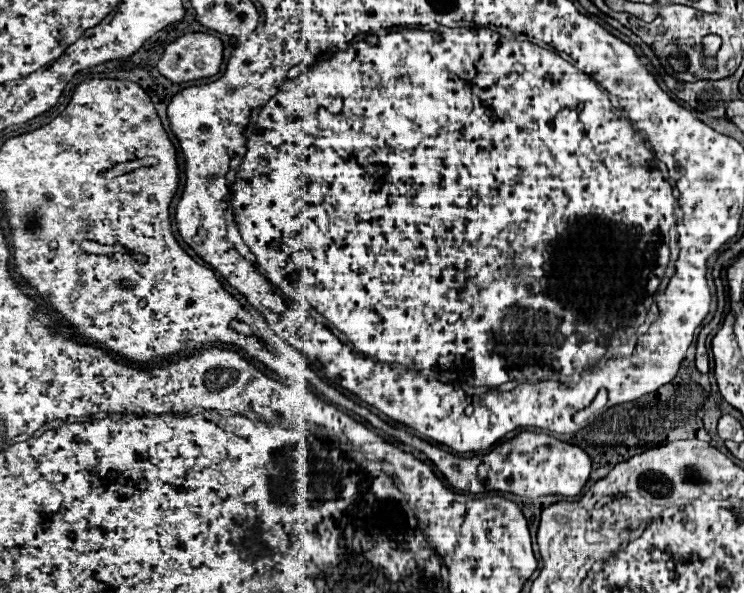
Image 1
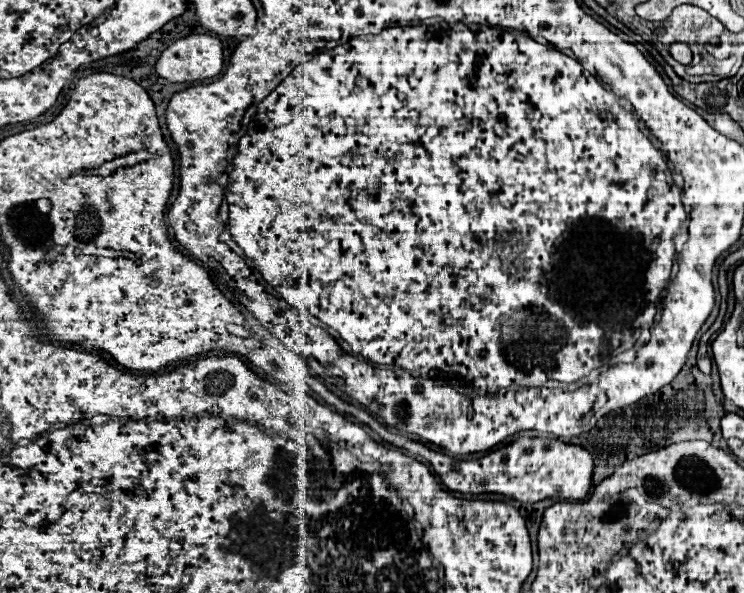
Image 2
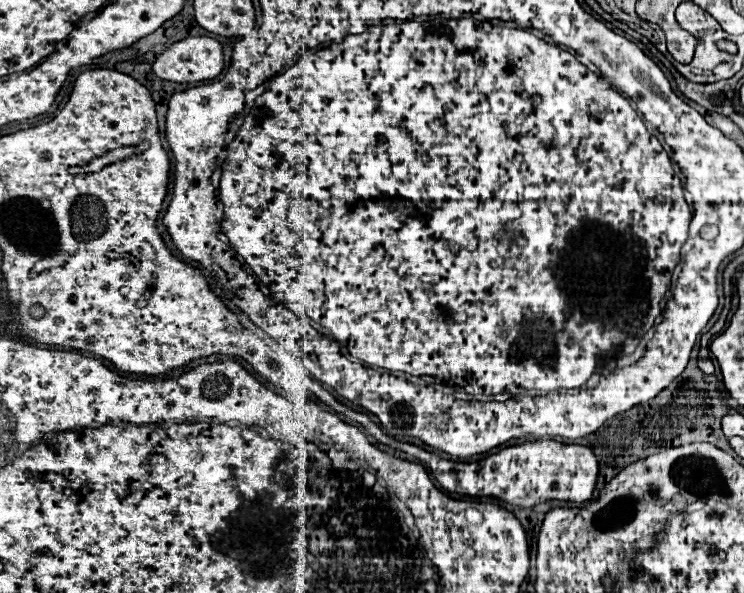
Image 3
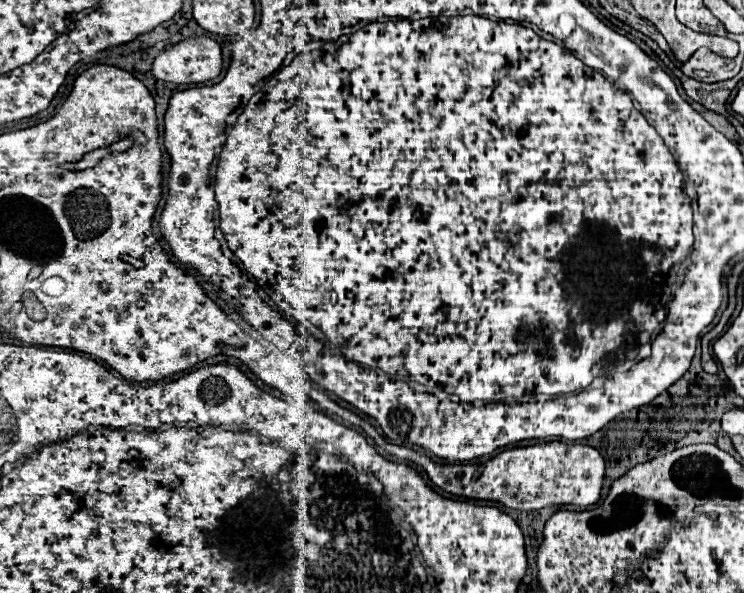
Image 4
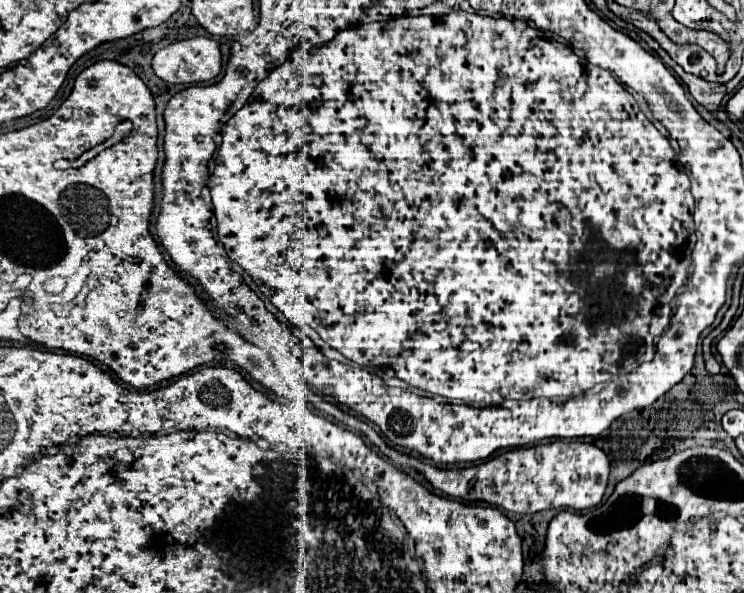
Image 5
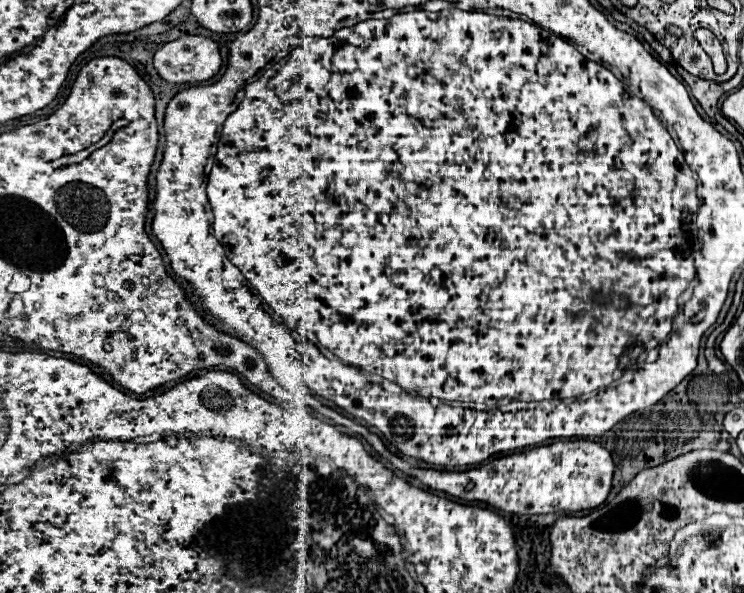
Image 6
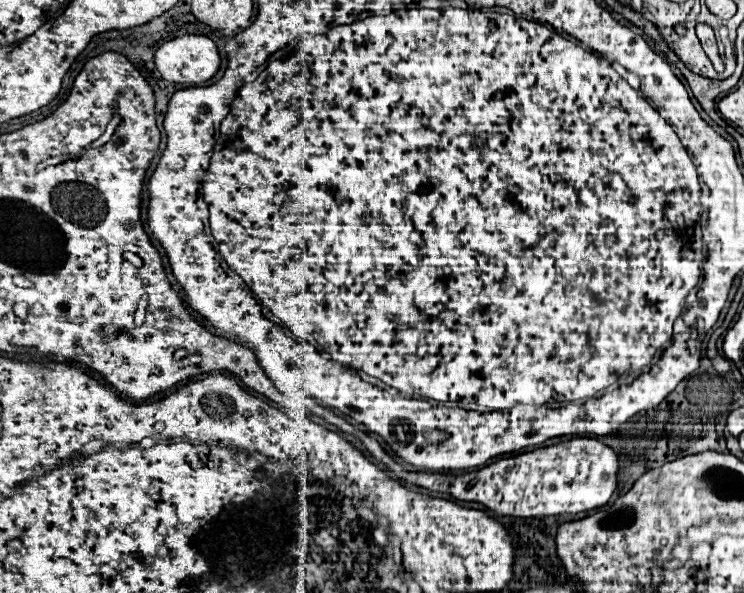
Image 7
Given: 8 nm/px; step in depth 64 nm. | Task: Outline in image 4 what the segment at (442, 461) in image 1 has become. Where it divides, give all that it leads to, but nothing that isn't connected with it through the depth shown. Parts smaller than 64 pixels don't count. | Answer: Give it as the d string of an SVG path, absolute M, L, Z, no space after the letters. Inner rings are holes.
M310 388L308 394L311 400L316 402L324 412L336 414L344 418L352 426L360 426L382 450L386 450L392 456L398 456L404 462L416 462L428 478L442 488L444 492L464 496L464 498L480 498L480 500L494 500L502 502L506 508L530 512L540 510L544 506L556 506L556 504L574 504L574 506L590 506L600 500L602 482L604 482L604 458L602 454L584 444L564 444L564 442L546 442L527 447L516 447L498 454L496 458L474 464L474 466L442 466L428 460L424 454L394 446L386 442L384 436L376 432L374 426L358 418L356 414L340 408L336 402L332 402L325 392L316 388Z

